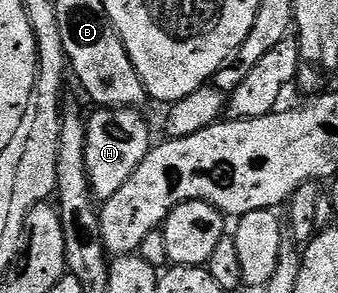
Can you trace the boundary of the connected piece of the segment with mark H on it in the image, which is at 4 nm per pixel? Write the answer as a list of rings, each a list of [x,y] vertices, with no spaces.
[[[106,106],[103,108],[93,109],[93,114],[90,113],[86,118],[88,131],[86,132],[86,168],[88,169],[88,184],[92,188],[92,197],[96,200],[106,200],[110,196],[114,196],[114,192],[118,192],[118,188],[122,188],[122,184],[126,184],[126,180],[130,180],[130,176],[134,176],[134,168],[138,168],[138,164],[142,164],[142,160],[148,155],[150,147],[153,145],[154,139],[148,135],[148,122],[140,115],[139,109],[131,106]]]

